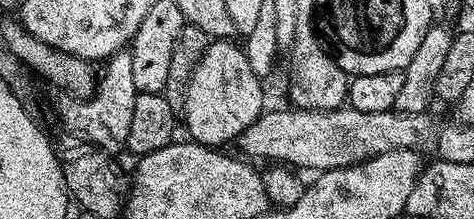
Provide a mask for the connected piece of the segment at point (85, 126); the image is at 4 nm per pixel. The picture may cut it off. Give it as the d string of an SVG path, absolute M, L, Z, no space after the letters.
M128 49L111 55L104 66L99 74L97 89L90 98L62 97L61 118L77 133L74 135L92 142L106 154L113 156L116 155L116 150L125 150L127 131L131 129L131 116L135 112L135 100L139 91L135 88L135 80L131 76L131 56Z

